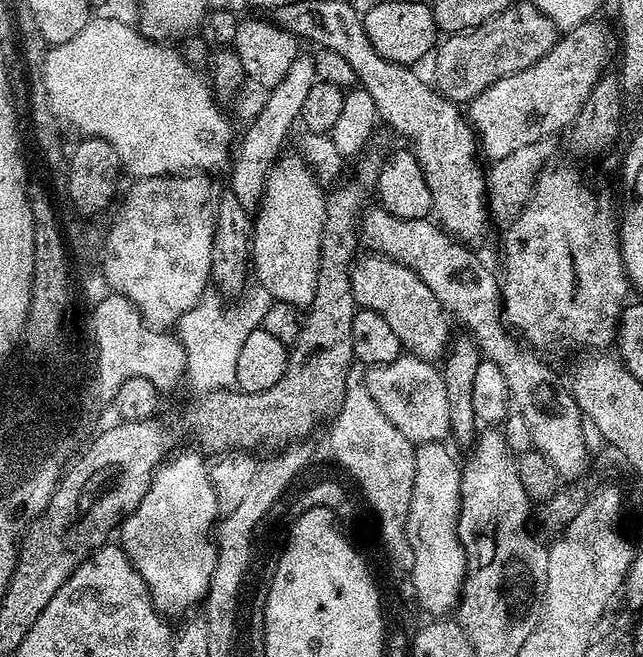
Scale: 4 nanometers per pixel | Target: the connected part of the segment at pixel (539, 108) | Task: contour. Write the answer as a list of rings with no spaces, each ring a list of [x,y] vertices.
[[[593,18],[577,28],[567,29],[540,61],[534,62],[528,69],[494,82],[467,105],[466,116],[475,131],[479,151],[484,156],[488,155],[489,161],[506,158],[508,154],[514,154],[514,150],[519,150],[522,146],[530,146],[539,140],[555,137],[555,132],[563,133],[576,121],[580,108],[586,102],[586,98],[590,98],[598,78],[603,76],[609,67],[608,59],[612,56],[612,32],[598,21],[599,19]]]

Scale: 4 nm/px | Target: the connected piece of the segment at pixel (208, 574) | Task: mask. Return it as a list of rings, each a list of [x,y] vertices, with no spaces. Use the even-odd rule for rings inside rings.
[[[196,452],[169,455],[153,472],[152,485],[142,502],[123,517],[118,528],[119,547],[138,570],[142,582],[146,582],[154,607],[168,618],[183,617],[203,601],[216,565],[212,537],[218,520],[216,484],[210,468],[200,458],[201,453]]]

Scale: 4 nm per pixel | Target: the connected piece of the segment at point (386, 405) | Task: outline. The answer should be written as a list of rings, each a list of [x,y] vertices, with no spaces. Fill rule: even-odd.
[[[402,354],[393,363],[369,367],[362,382],[386,418],[414,444],[445,441],[451,433],[443,373],[431,362]]]

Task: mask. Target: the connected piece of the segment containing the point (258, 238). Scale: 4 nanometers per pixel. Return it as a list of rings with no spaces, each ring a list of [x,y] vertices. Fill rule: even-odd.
[[[281,155],[268,171],[268,181],[260,199],[260,206],[254,213],[251,228],[250,264],[254,276],[260,279],[259,287],[267,292],[272,300],[292,304],[297,310],[307,309],[314,298],[316,279],[320,269],[320,243],[322,226],[326,222],[326,192],[315,172],[304,162],[303,156]]]

